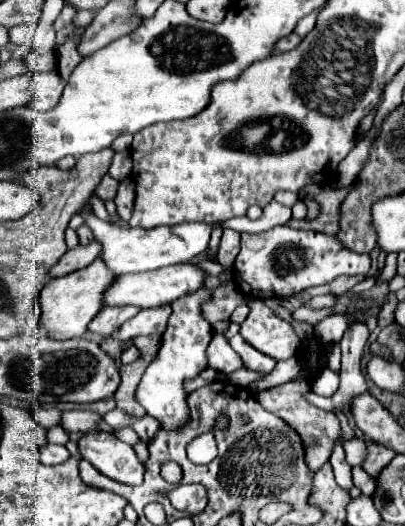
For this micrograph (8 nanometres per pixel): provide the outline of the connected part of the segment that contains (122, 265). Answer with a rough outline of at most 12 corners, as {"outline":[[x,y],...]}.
{"outline":[[79,211],[117,275],[187,263],[211,225],[123,229]]}

